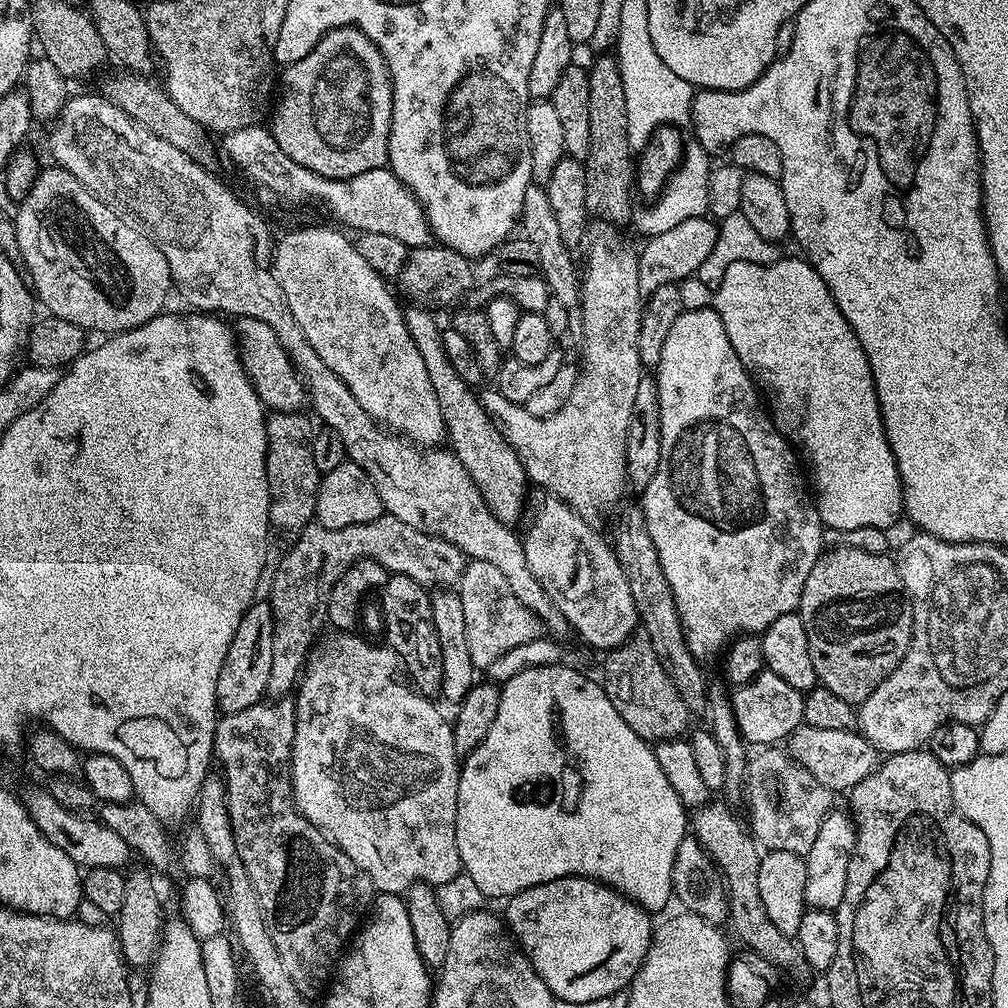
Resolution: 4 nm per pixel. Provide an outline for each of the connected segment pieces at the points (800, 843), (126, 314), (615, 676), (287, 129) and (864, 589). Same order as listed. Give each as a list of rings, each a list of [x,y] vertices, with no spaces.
[[[764,746],[759,749],[757,756],[748,756],[748,764],[744,768],[744,804],[748,807],[746,824],[750,829],[757,845],[761,849],[773,852],[774,850],[790,850],[790,854],[807,857],[810,846],[814,846],[814,838],[818,838],[818,829],[822,822],[826,822],[829,812],[833,811],[834,794],[822,782],[818,782],[812,774],[789,756],[780,746]]]
[[[59,166],[51,167],[45,172],[44,169],[37,171],[28,196],[19,201],[17,208],[20,209],[14,215],[18,247],[29,268],[31,287],[39,303],[41,300],[51,315],[74,322],[89,333],[129,332],[161,315],[168,291],[171,293],[174,288],[170,266],[162,250],[123,215],[113,212],[90,194],[74,174]]]
[[[634,634],[603,658],[605,660],[602,683],[606,694],[610,702],[614,702],[614,710],[622,714],[626,726],[630,726],[630,730],[634,730],[638,738],[655,746],[664,743],[665,740],[683,737],[689,731],[690,713],[686,702],[663,670],[648,636]]]
[[[354,26],[330,30],[298,62],[283,69],[284,85],[279,85],[278,99],[270,112],[270,131],[298,166],[331,180],[354,178],[366,170],[378,170],[388,162],[388,139],[392,121],[392,80],[382,54],[362,30]]]
[[[839,546],[825,551],[818,558],[818,562],[814,562],[814,570],[810,570],[810,578],[806,578],[806,586],[802,586],[802,598],[798,611],[802,618],[802,626],[806,626],[806,638],[810,642],[810,662],[814,662],[817,681],[826,690],[838,694],[838,698],[842,698],[846,703],[853,706],[859,706],[866,698],[870,698],[870,694],[874,694],[874,690],[878,690],[881,682],[902,662],[902,658],[912,641],[914,631],[912,601],[908,599],[908,594],[904,590],[904,583],[896,569],[895,559],[888,554],[866,554],[866,550],[854,550]]]

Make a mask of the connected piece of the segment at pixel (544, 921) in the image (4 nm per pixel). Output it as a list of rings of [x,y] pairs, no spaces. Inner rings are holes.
[[[563,876],[527,888],[511,897],[507,904],[506,924],[511,935],[557,1001],[594,1002],[595,999],[611,998],[625,991],[642,966],[652,941],[654,924],[648,921],[651,920],[649,913],[608,885],[587,880],[585,876]]]

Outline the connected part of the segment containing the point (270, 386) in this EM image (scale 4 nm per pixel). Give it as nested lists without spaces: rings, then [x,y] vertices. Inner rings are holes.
[[[237,316],[234,320],[234,340],[240,349],[240,361],[244,363],[246,374],[265,409],[272,412],[301,411],[306,404],[304,382],[292,365],[282,342],[278,342],[278,334],[274,334],[266,322],[258,322],[258,318]]]

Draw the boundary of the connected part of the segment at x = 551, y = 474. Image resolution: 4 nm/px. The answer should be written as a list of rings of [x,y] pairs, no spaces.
[[[600,222],[595,228],[591,233],[592,241],[591,236],[587,241],[588,261],[582,264],[580,286],[584,365],[579,365],[576,385],[566,406],[546,418],[534,418],[525,405],[510,402],[510,398],[506,398],[495,387],[485,387],[485,392],[479,393],[482,406],[493,416],[504,439],[518,454],[529,481],[536,483],[537,480],[545,488],[545,493],[557,496],[589,522],[596,522],[603,512],[610,511],[623,498],[626,489],[626,434],[630,430],[630,414],[634,410],[634,397],[638,394],[638,382],[642,375],[638,358],[638,330],[646,303],[638,282],[640,258],[637,245],[632,245],[620,233],[623,231],[613,224]]]

